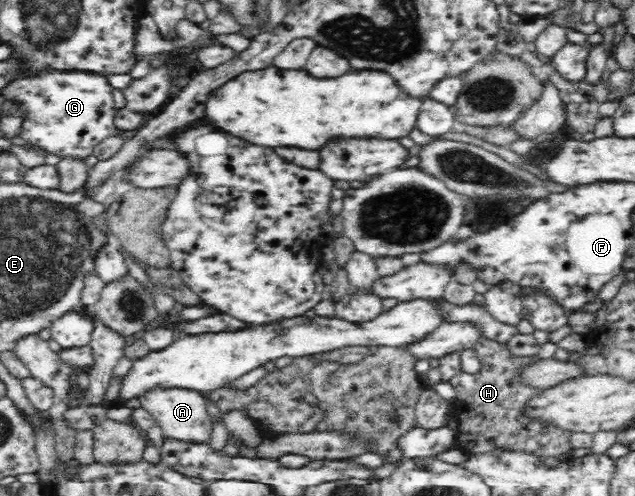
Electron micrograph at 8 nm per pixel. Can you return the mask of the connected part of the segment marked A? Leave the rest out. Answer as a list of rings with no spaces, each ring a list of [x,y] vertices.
[[[187,389],[153,390],[141,397],[137,404],[147,409],[162,430],[165,439],[186,442],[186,444],[209,443],[213,434],[213,421],[207,412],[207,402],[201,392]]]

